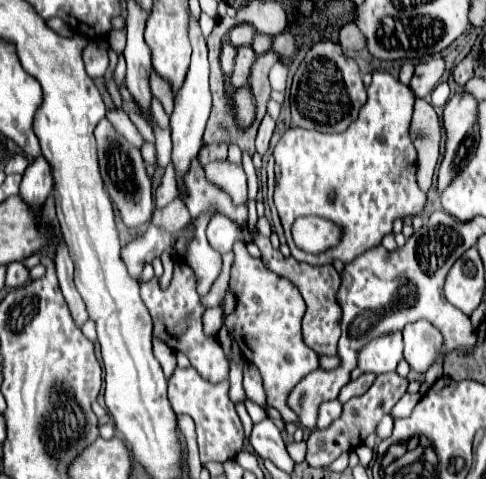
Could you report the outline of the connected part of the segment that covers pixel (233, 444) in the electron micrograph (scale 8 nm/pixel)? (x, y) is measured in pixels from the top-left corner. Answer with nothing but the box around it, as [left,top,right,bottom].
[168,367,244,463]

